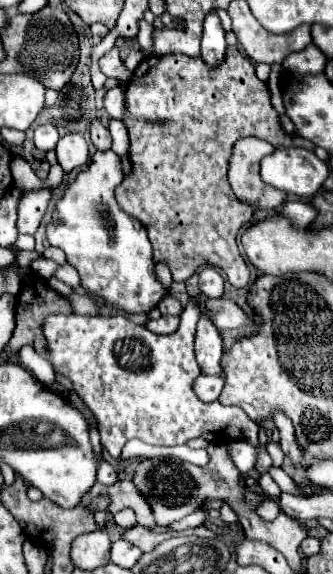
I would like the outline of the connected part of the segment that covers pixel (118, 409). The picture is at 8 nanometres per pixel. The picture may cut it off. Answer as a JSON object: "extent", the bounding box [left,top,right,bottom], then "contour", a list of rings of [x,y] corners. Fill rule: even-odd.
{"extent":[44,296,274,474],"contour":[[[190,296],[180,316],[178,330],[168,336],[152,334],[150,330],[146,330],[140,324],[134,324],[128,316],[122,316],[122,314],[112,318],[50,314],[48,318],[44,318],[46,358],[52,364],[56,374],[62,374],[68,380],[72,380],[76,394],[88,404],[88,408],[96,416],[102,446],[112,458],[118,458],[122,446],[132,438],[138,438],[154,446],[178,446],[190,438],[204,438],[208,442],[226,438],[226,440],[242,440],[252,444],[258,450],[256,472],[266,474],[274,464],[266,448],[260,446],[258,442],[258,424],[252,422],[244,414],[244,410],[236,406],[224,406],[218,400],[204,404],[192,390],[192,382],[200,374],[198,362],[194,358],[194,334],[196,334],[198,318],[200,318],[200,310],[194,302],[194,296]]]}

